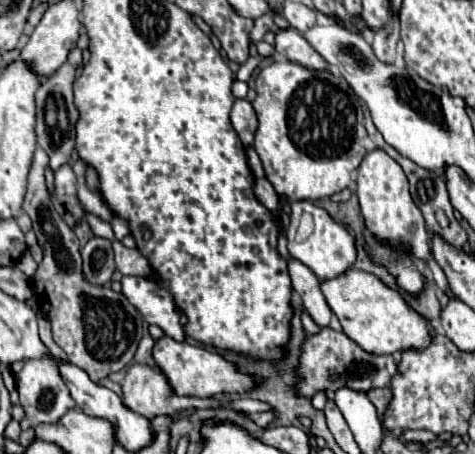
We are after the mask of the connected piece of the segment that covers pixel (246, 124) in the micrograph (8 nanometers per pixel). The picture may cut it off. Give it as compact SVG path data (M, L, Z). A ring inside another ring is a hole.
M247 99L235 101L231 109L231 123L235 131L239 133L239 139L243 141L243 145L251 145L255 139L255 131L257 131L257 117Z

